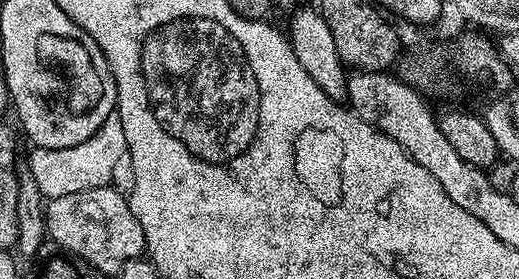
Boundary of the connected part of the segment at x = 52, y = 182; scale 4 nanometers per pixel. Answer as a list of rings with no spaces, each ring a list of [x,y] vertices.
[[[112,113],[107,115],[103,127],[91,135],[91,139],[83,139],[75,147],[59,147],[58,149],[34,148],[33,154],[27,157],[31,174],[39,183],[39,191],[45,199],[63,195],[75,195],[76,192],[91,191],[92,188],[108,186],[117,173],[117,164],[122,164],[126,156],[125,136],[123,135],[123,119]]]

